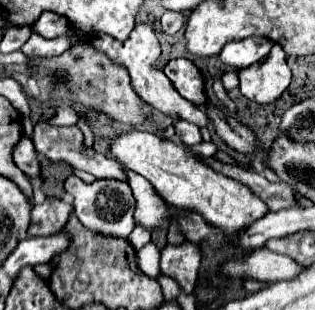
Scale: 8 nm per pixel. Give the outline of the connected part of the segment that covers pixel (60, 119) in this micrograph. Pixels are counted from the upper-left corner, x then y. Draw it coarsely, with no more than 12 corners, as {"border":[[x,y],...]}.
{"border":[[58,105],[52,125],[76,125],[72,105]]}

